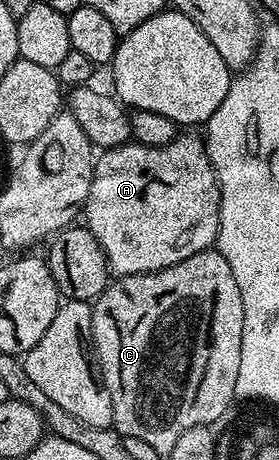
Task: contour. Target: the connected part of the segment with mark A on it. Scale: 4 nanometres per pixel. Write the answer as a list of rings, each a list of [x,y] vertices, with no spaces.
[[[180,134],[166,146],[147,148],[145,144],[129,142],[116,148],[103,149],[92,170],[90,194],[84,203],[82,216],[83,219],[88,219],[85,220],[86,226],[92,231],[94,238],[98,238],[98,246],[102,246],[102,250],[106,254],[108,267],[117,277],[133,276],[139,272],[157,272],[166,266],[174,266],[194,254],[209,251],[215,245],[216,236],[220,233],[220,184],[216,180],[216,172],[212,169],[212,163],[208,157],[207,143],[201,137],[199,140],[196,136]]]

